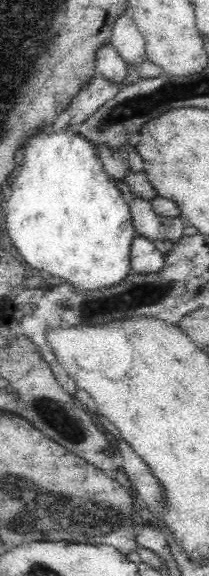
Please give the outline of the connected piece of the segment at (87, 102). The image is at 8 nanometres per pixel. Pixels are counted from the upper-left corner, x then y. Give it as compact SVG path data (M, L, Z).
M92 77L88 83L73 97L66 112L70 114L69 125L82 123L90 119L107 101L110 101L119 91L120 86L106 80L104 77Z

